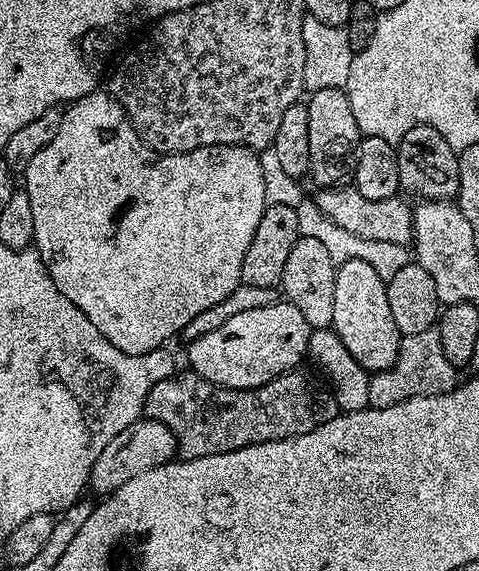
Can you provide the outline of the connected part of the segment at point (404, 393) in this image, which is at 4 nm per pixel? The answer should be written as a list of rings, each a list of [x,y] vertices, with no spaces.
[[[432,328],[425,332],[402,335],[395,363],[387,370],[371,374],[367,405],[370,409],[376,410],[401,404],[422,394],[442,394],[455,389],[457,385],[455,374],[457,367],[449,360],[449,356],[445,356],[445,348],[441,348],[438,329]]]

